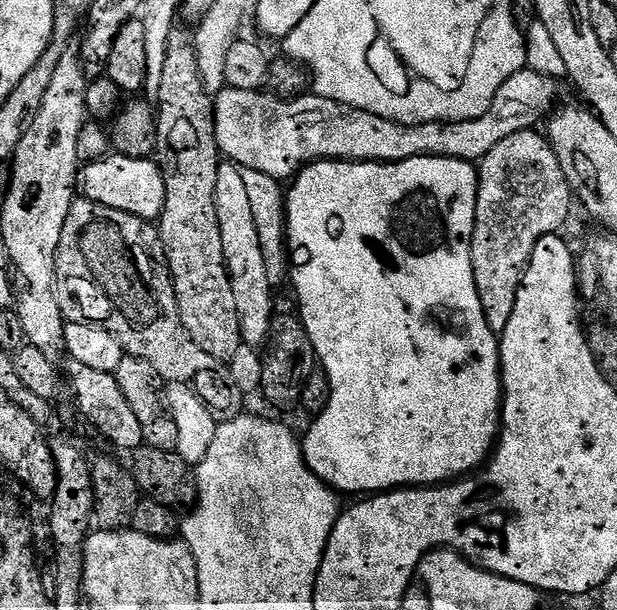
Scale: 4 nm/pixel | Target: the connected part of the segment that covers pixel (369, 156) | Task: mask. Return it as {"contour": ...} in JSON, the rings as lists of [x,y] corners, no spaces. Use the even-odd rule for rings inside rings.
{"contour":[[[525,66],[518,74],[514,74],[514,78],[506,78],[506,82],[502,82],[502,90],[498,90],[494,102],[490,102],[490,110],[486,110],[482,118],[425,124],[399,124],[390,118],[382,118],[378,114],[370,114],[366,110],[358,110],[354,106],[346,106],[315,94],[305,94],[297,100],[281,100],[264,90],[251,92],[226,86],[214,98],[216,141],[221,153],[240,168],[259,170],[261,174],[270,174],[270,178],[281,182],[291,181],[300,169],[313,164],[315,160],[373,160],[379,164],[389,164],[419,156],[441,156],[479,162],[486,154],[490,154],[490,150],[494,150],[494,146],[498,146],[502,138],[535,129],[539,120],[540,123],[547,121],[558,104],[556,86],[555,79]]]}

